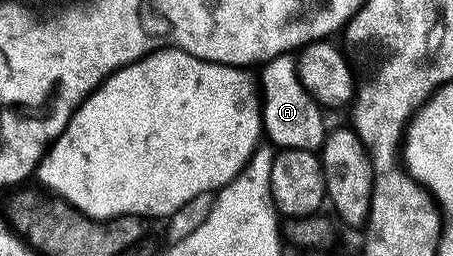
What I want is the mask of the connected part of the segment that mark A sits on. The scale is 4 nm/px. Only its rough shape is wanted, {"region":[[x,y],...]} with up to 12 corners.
{"region":[[288,54],[258,76],[265,137],[319,151],[328,130]]}

